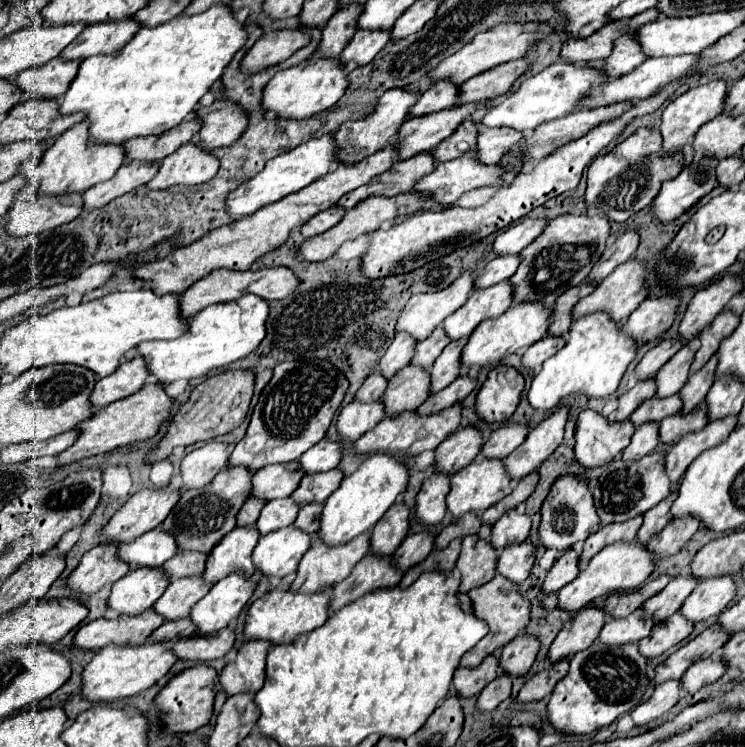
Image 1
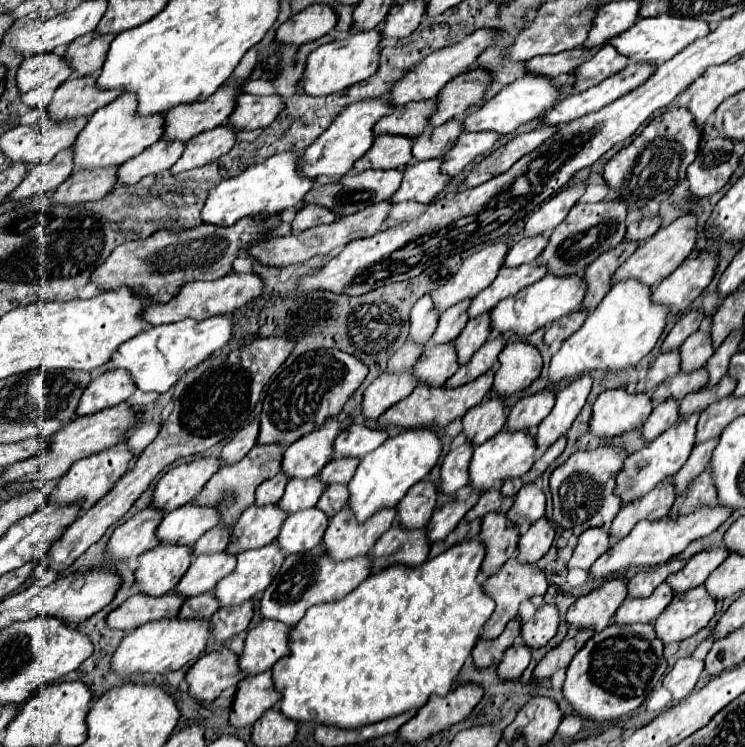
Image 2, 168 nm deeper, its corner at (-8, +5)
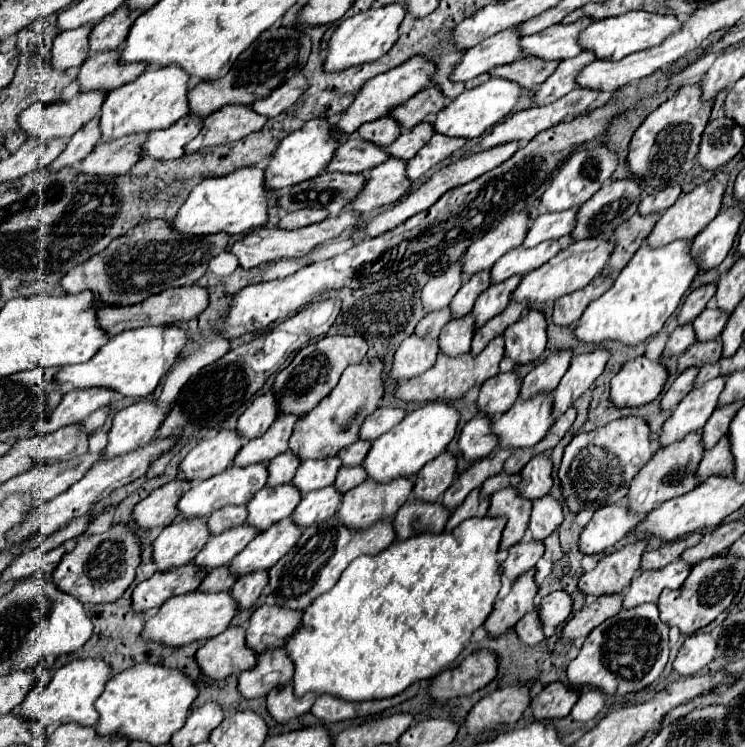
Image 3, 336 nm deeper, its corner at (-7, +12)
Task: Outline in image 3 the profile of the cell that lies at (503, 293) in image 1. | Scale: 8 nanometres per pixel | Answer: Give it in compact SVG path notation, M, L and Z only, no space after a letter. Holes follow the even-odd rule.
M547 240L543 244L537 244L535 248L515 248L507 252L507 256L501 256L495 266L491 268L491 284L501 284L511 276L525 276L527 272L543 266L547 260L551 260L555 254L559 254L561 246L555 240Z

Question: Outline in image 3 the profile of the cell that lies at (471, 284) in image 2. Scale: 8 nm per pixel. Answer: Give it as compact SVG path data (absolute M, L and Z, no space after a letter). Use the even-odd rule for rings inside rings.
M525 212L509 214L499 226L489 230L485 236L477 238L461 258L463 282L477 272L491 270L491 266L503 254L507 254L511 248L521 246L523 236L527 234L527 228L529 228L527 220L529 216Z

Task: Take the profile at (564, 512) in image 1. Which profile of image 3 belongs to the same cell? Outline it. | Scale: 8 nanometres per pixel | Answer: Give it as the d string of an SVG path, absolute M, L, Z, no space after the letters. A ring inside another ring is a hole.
M635 416L613 420L599 430L575 436L567 444L559 466L561 492L567 508L577 514L581 510L599 510L599 506L603 508L623 500L631 480L651 460L651 456L649 426L645 420Z

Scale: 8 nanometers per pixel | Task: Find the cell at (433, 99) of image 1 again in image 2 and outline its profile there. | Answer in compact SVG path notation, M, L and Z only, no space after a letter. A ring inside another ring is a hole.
M432 99L408 103L404 107L396 107L388 115L384 115L384 119L380 119L372 131L376 131L376 135L386 133L386 135L402 135L402 137L414 139L420 133L424 133L432 111L434 111Z

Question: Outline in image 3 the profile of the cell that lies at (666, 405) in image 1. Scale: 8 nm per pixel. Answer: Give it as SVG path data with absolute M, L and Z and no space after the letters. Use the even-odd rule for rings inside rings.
M719 338L711 340L709 344L693 344L683 356L679 356L679 364L677 364L677 372L685 372L687 368L701 368L703 364L713 364L721 358L721 348L719 348Z

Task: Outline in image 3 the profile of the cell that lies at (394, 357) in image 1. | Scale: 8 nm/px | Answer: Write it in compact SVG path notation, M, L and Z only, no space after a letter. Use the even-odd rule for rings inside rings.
M455 262L443 276L435 276L425 284L421 290L421 304L425 312L437 312L445 306L449 306L451 298L461 288L461 272L459 262Z

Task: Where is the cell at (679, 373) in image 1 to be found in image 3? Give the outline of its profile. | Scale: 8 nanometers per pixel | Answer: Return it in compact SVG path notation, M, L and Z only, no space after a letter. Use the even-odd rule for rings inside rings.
M707 308L703 314L699 314L693 322L693 328L695 328L695 338L697 342L709 342L709 340L715 340L725 324L727 324L729 316L719 312L717 308Z

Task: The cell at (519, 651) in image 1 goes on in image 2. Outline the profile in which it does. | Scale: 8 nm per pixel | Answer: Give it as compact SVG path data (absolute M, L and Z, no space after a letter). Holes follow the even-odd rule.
M548 603L548 605L542 605L534 613L534 617L522 625L520 635L528 647L538 649L538 647L544 647L556 635L558 623L560 623L558 607Z

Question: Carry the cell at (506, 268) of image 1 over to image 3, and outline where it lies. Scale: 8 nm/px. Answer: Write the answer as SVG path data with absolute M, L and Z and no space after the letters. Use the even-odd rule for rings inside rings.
M567 210L567 212L553 212L553 214L541 214L533 226L529 228L523 248L533 248L545 240L557 240L561 236L567 236L575 224L575 212L577 210Z

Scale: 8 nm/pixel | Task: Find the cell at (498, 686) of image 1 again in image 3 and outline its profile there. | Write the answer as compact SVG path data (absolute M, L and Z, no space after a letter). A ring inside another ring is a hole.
M537 608L531 610L523 620L519 620L515 624L515 632L519 636L519 640L525 644L525 646L537 646L545 636L543 636L543 630L541 630L541 622L537 618Z

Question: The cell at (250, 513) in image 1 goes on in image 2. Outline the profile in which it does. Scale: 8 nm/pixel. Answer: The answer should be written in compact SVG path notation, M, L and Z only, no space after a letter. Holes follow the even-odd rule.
M282 471L270 479L266 479L264 483L258 485L256 489L256 505L268 505L268 503L278 503L280 497L284 495L284 487L288 483L288 475L284 475Z

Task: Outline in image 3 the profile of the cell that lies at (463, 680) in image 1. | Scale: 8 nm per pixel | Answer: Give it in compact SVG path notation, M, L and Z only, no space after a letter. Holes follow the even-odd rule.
M535 568L533 572L527 572L519 580L515 580L511 592L495 604L493 612L483 624L489 636L503 636L503 632L507 634L507 630L511 630L527 612L535 608L533 598L537 594L537 584L533 580L533 574Z

